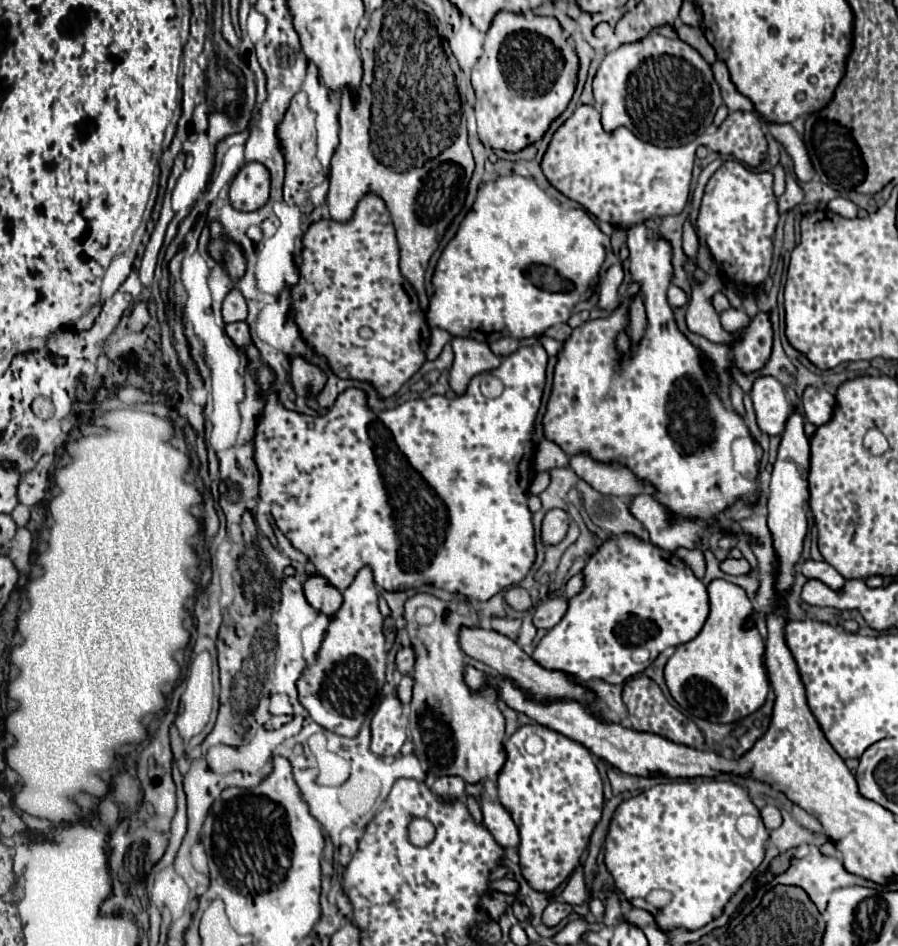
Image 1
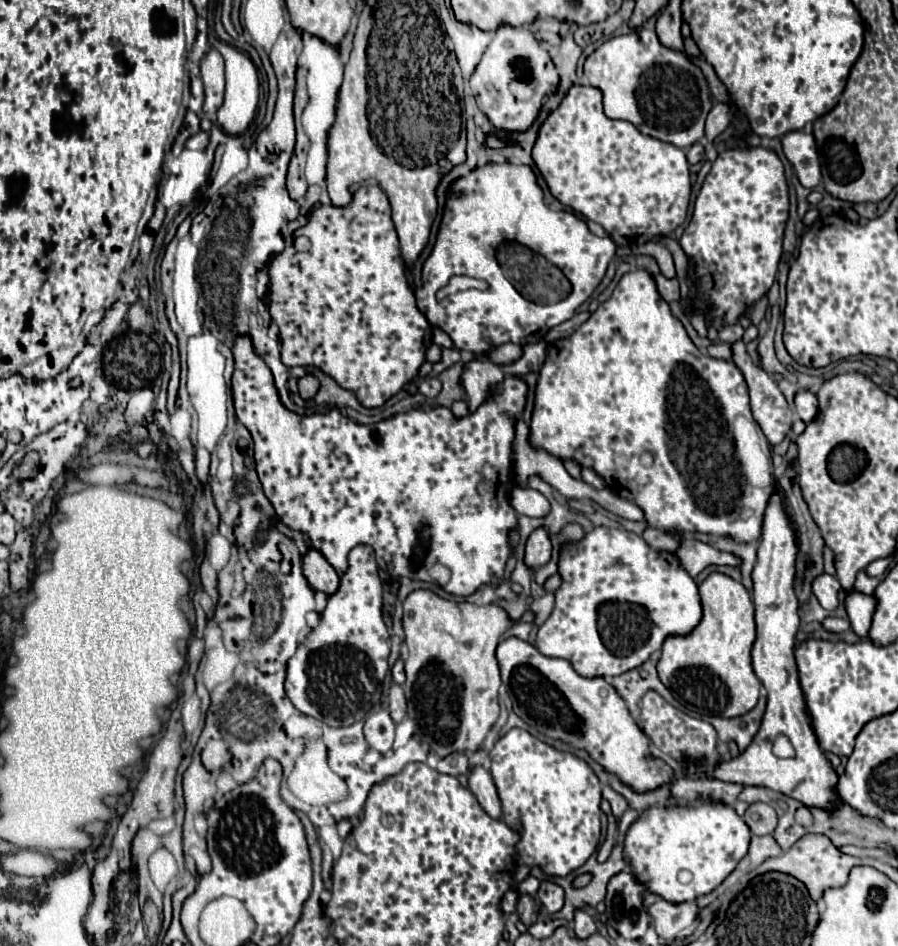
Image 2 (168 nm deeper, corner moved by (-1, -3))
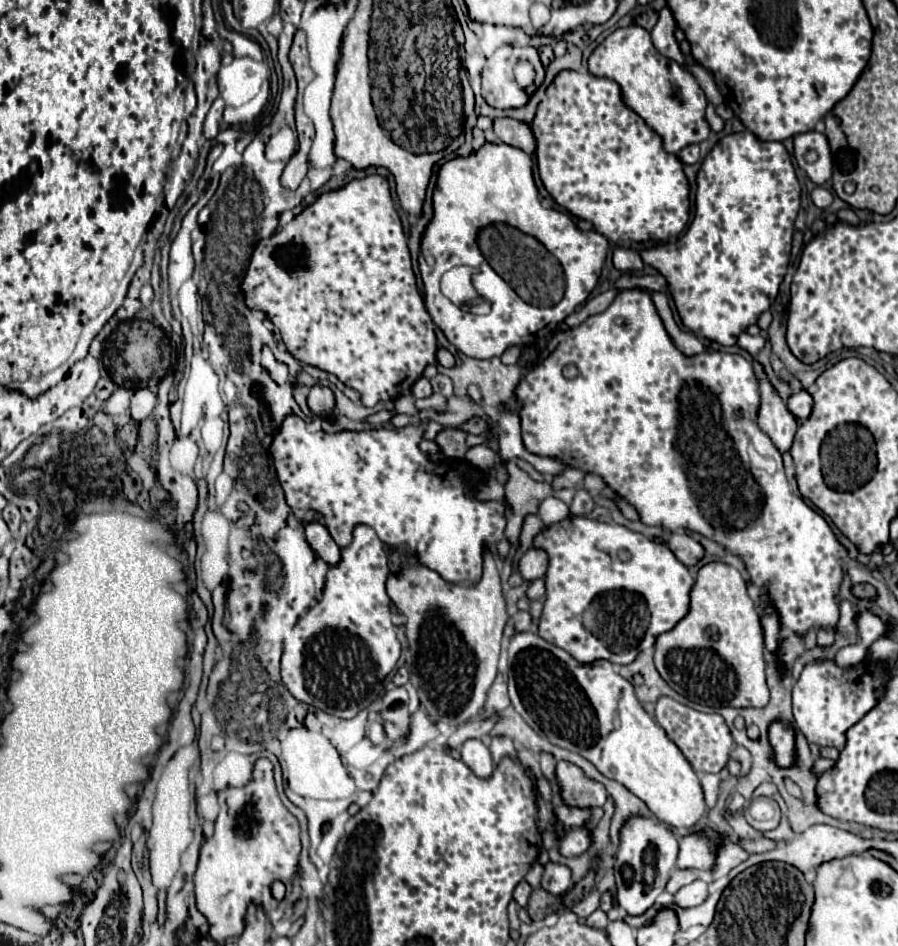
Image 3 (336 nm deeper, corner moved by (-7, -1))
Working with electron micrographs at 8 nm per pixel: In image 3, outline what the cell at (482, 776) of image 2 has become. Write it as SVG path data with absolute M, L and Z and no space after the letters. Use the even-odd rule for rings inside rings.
M469 738L461 746L461 760L481 778L489 778L493 772L493 760L487 744L483 740Z

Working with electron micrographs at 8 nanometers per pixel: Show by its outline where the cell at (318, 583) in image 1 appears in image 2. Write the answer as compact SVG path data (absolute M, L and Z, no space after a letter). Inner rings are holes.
M313 548L303 558L303 574L305 574L309 586L317 592L331 596L339 590L339 574L333 570L333 566L329 566L329 562L323 558L323 554Z

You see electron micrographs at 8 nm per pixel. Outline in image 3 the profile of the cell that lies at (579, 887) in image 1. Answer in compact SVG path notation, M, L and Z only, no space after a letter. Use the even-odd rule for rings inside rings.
M597 908L597 910L587 918L587 924L593 926L593 928L603 930L603 928L609 924L609 918L607 918L607 914L605 914L601 908Z

